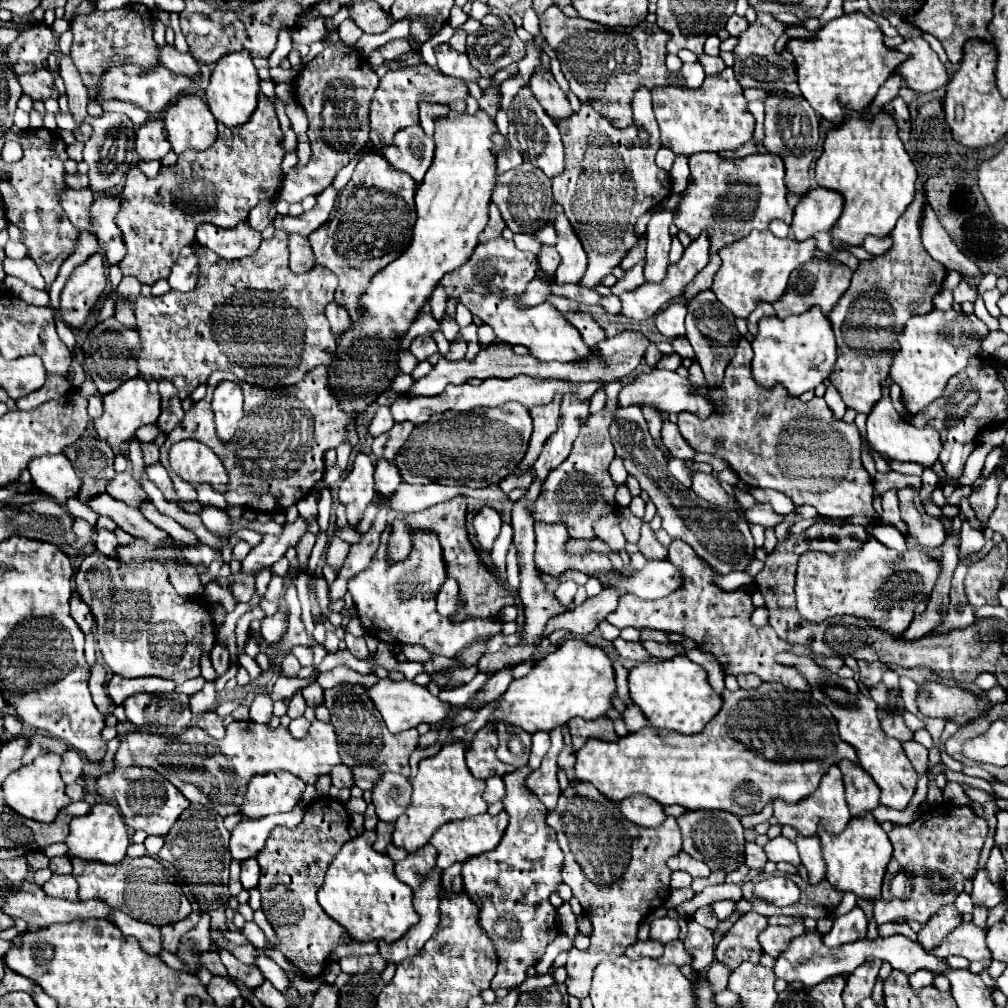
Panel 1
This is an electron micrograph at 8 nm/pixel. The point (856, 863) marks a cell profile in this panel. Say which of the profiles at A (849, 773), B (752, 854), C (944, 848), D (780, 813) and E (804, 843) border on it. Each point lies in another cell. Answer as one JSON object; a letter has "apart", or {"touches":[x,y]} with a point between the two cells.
{"A":{"touches":[862,816]},"B":"apart","C":{"touches":[886,867]},"D":{"touches":[831,833]},"E":{"touches":[820,846]}}

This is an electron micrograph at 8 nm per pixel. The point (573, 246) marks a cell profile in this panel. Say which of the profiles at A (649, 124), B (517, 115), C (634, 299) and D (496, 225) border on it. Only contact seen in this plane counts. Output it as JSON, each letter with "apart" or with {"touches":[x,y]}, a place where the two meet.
{"A":{"touches":[581,244]},"B":"apart","C":"apart","D":"apart"}

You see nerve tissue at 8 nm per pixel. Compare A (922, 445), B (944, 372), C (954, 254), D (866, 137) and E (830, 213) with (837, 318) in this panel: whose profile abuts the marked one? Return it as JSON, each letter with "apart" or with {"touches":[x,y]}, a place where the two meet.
{"A":{"touches":[873,405]},"B":{"touches":[894,353]},"C":{"touches":[923,245]},"D":{"touches":[904,212]},"E":"apart"}

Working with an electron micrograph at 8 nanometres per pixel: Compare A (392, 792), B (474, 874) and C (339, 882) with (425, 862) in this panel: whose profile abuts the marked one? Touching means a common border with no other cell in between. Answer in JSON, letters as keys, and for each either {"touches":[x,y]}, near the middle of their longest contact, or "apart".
{"A":"apart","B":"apart","C":{"touches":[401,880]}}

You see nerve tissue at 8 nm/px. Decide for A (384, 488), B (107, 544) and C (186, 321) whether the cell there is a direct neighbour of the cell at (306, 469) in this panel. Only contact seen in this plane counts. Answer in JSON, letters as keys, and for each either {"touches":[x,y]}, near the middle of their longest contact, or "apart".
{"A":"apart","B":"apart","C":{"touches":[318,366]}}

